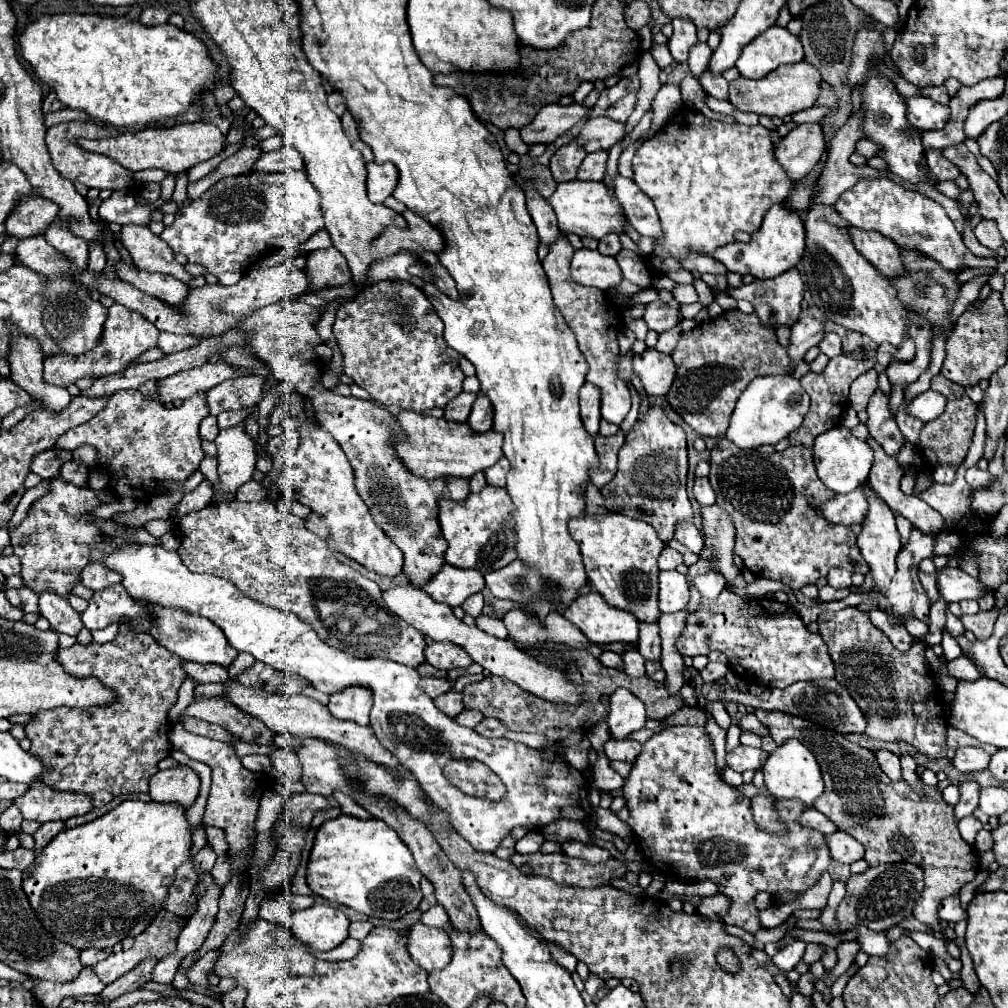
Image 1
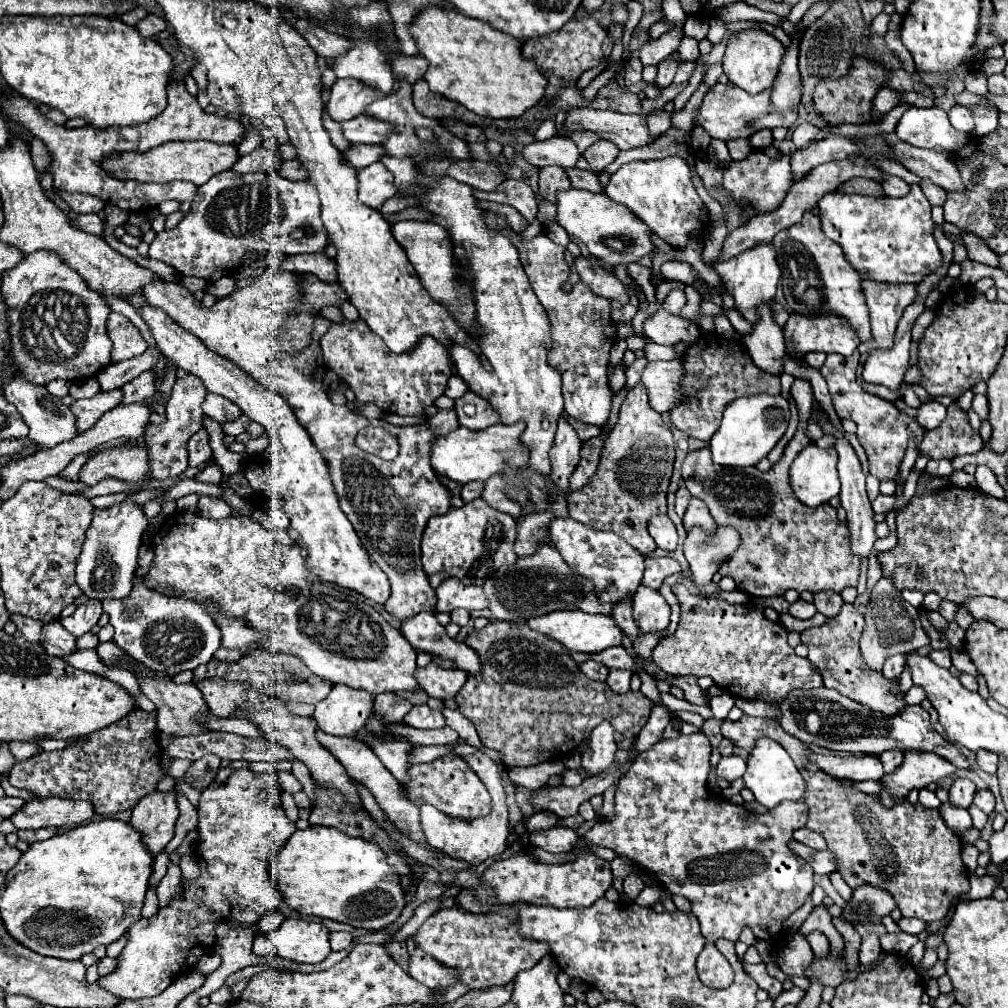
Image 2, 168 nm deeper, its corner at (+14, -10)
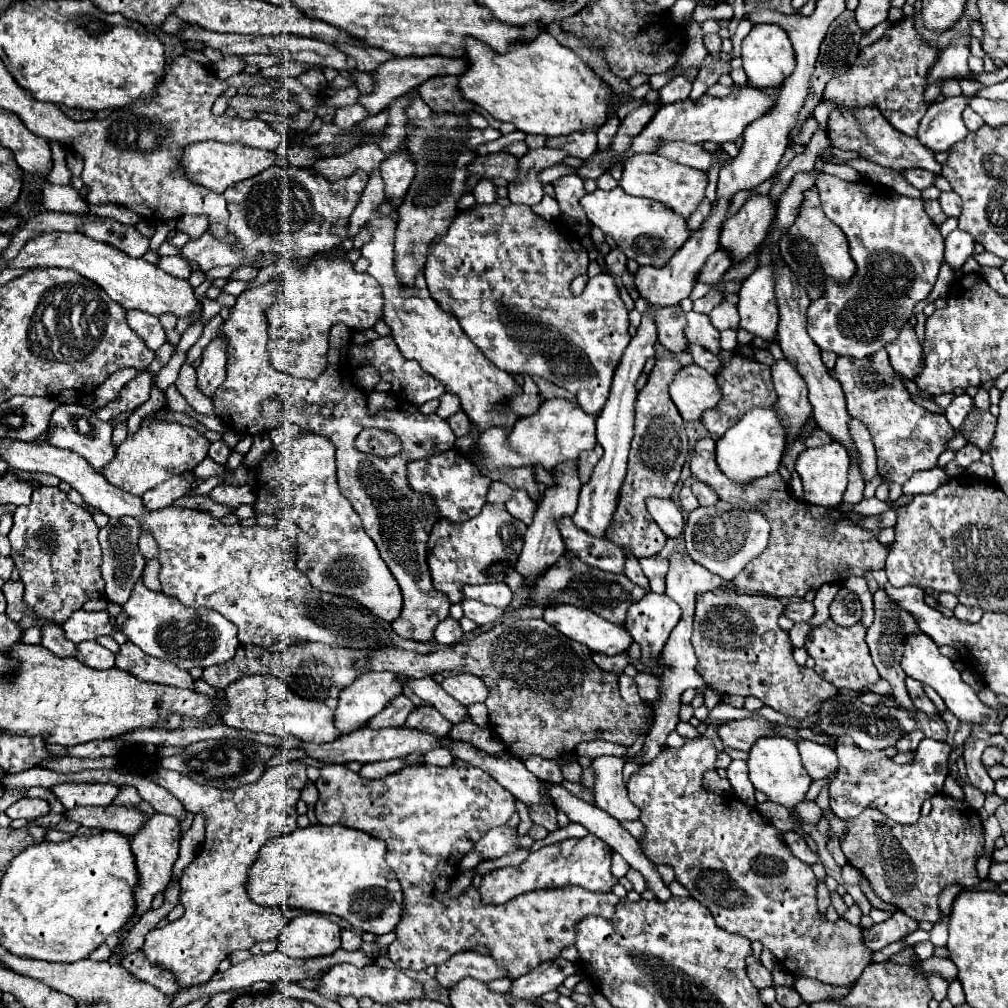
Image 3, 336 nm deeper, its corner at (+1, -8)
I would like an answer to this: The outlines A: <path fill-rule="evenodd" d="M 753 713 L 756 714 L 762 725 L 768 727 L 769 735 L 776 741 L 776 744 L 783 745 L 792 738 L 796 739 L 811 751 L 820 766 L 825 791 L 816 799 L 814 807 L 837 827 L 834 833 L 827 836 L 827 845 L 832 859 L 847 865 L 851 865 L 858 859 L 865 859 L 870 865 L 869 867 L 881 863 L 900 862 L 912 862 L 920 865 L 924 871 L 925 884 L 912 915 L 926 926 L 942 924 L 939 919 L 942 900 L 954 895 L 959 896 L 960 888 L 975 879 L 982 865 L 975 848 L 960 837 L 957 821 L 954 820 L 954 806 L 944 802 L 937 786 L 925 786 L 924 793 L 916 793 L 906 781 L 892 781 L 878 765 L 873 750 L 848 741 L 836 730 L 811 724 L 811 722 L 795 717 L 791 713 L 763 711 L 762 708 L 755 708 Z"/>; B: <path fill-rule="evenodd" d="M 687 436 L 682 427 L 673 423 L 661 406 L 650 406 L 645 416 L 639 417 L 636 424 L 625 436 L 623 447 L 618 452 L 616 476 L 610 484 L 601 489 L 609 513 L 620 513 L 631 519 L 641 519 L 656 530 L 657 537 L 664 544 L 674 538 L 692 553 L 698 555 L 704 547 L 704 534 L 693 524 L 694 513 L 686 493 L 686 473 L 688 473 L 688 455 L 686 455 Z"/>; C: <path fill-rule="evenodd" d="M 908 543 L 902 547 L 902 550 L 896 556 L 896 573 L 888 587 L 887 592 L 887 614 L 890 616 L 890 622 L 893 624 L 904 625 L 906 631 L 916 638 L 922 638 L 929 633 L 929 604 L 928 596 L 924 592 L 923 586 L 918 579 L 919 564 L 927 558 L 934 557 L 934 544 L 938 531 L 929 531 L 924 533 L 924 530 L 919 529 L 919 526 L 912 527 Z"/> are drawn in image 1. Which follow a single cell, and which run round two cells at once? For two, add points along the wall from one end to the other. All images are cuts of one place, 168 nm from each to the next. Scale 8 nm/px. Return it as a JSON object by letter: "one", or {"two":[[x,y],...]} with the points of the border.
{"A":{"two":[[837,830],[847,832],[864,847],[863,858]]},"B":{"two":[[692,524],[680,523],[675,528],[673,537]]},"C":{"two":[[903,624],[902,622],[909,615],[928,624]]}}

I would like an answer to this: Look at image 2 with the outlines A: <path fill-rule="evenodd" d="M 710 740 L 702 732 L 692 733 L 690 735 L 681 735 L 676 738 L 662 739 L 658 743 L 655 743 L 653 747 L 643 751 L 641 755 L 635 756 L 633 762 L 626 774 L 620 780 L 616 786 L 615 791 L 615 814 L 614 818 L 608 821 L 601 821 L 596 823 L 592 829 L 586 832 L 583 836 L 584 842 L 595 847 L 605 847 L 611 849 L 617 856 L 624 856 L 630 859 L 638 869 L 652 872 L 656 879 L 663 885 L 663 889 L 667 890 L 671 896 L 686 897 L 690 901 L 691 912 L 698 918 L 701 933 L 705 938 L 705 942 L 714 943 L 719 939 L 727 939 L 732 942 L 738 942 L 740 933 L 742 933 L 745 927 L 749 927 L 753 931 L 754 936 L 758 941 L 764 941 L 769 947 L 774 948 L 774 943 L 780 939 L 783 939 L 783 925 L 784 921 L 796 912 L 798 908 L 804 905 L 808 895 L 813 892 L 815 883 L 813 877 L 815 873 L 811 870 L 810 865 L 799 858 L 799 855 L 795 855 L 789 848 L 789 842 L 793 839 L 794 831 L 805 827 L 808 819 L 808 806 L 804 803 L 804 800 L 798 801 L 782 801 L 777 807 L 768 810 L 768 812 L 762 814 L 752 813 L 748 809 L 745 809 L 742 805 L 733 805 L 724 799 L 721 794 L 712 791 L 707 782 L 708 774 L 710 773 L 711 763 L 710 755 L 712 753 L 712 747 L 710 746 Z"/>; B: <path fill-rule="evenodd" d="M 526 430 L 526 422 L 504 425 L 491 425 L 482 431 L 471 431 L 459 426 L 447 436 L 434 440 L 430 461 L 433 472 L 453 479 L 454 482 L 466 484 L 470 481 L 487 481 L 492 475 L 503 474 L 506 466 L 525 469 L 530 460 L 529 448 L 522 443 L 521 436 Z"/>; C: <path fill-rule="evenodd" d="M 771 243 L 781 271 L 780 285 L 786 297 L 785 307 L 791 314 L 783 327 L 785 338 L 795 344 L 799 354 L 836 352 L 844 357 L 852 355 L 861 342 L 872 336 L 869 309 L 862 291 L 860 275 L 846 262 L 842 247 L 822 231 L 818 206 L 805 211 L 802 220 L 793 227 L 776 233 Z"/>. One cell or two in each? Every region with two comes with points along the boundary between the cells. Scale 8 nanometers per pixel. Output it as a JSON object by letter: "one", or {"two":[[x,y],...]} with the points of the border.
{"A":"one","B":"one","C":{"two":[[791,314],[799,312],[814,316],[832,313],[843,316],[856,331],[860,342]]}}

